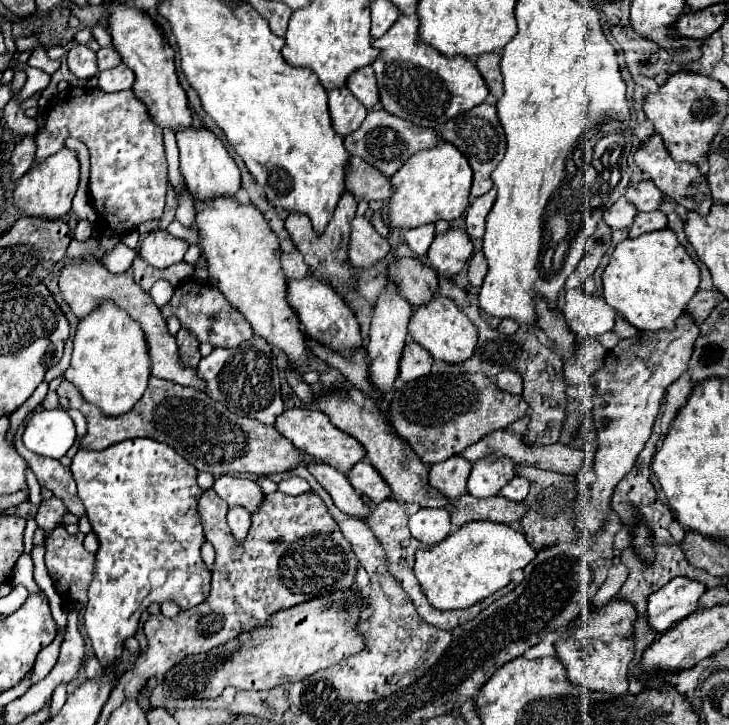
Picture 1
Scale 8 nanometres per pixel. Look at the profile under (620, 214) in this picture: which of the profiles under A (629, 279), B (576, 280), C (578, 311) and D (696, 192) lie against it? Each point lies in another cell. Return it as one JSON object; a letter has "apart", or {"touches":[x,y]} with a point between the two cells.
{"A":{"touches":[632,220]},"B":{"touches":[607,224]},"C":"apart","D":"apart"}

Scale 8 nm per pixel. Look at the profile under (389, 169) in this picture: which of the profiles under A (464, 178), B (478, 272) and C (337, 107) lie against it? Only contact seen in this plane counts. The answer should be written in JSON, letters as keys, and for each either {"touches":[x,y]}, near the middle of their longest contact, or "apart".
{"A":{"touches":[412,155]},"B":"apart","C":{"touches":[358,126]}}

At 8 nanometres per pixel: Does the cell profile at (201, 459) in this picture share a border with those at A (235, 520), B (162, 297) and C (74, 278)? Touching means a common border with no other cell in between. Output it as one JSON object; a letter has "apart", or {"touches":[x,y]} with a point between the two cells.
{"A":"apart","B":"apart","C":{"touches":[177,383]}}

